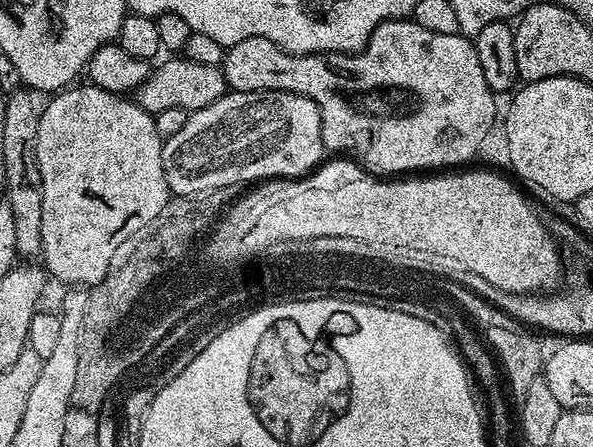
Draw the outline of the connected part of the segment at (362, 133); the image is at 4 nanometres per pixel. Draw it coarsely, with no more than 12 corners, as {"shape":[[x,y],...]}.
{"shape":[[408,17],[355,53],[246,37],[229,91],[318,105],[325,152],[455,168],[497,126],[475,42]]}

